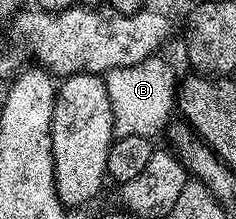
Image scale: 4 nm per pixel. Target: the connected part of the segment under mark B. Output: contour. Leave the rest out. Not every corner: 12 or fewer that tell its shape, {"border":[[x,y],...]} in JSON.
{"border":[[161,55],[106,72],[114,134],[154,138],[179,74]]}

